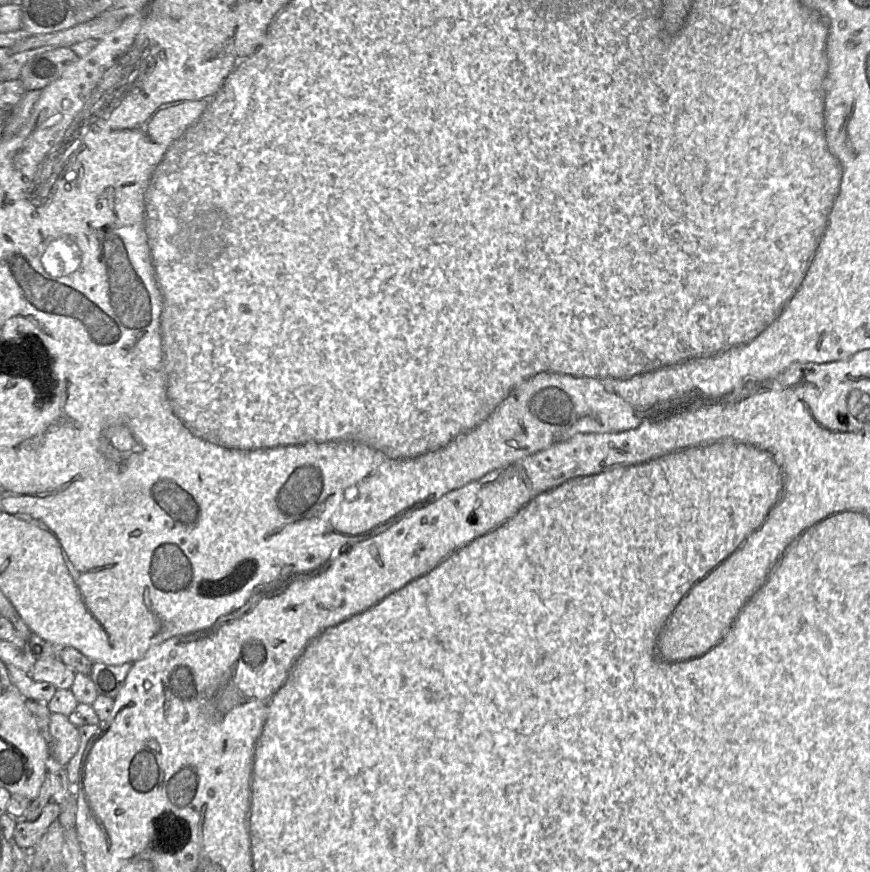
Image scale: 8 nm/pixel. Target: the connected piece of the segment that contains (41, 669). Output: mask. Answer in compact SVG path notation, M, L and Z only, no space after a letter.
M58 657L39 659L34 662L31 670L31 678L35 682L48 682L57 689L70 689L75 674Z

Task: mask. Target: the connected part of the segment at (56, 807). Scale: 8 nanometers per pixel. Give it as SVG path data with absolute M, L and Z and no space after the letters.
M51 801L35 821L17 820L13 844L19 849L30 852L41 840L50 825L58 819L61 805Z

